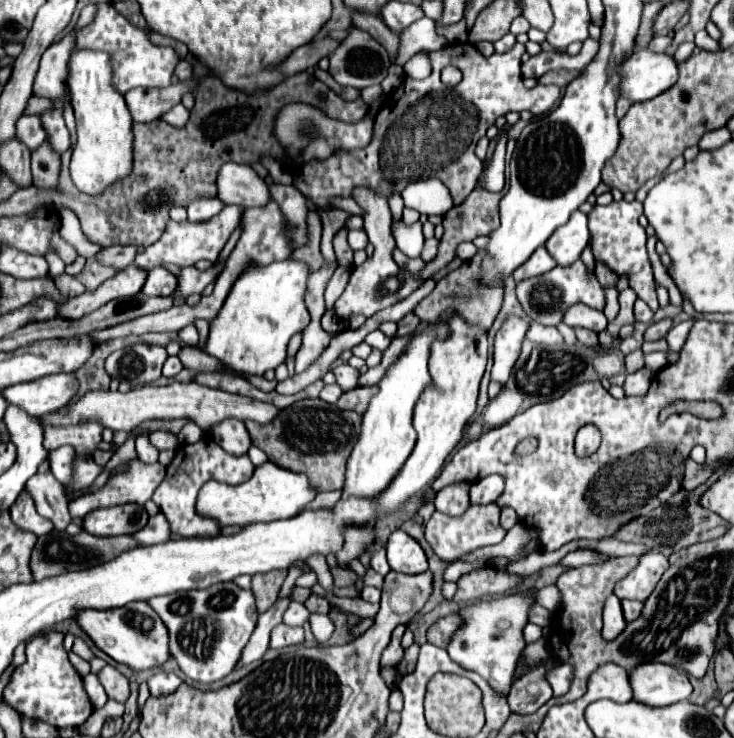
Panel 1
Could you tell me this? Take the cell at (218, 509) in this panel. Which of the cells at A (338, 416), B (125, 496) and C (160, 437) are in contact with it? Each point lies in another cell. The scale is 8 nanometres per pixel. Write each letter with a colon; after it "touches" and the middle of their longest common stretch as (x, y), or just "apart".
A: touches (295, 472)
B: apart
C: apart

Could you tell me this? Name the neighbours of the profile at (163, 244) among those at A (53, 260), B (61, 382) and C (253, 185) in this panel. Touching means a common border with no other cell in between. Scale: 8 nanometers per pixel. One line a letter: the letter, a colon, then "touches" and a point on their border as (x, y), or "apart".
A: apart
B: apart
C: touches (235, 205)

